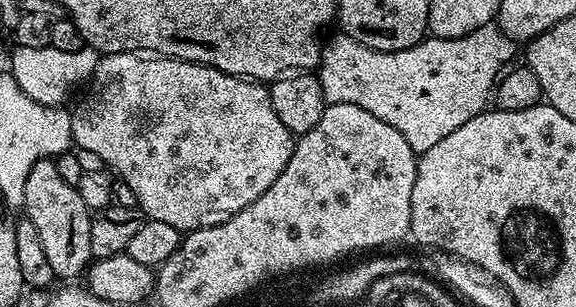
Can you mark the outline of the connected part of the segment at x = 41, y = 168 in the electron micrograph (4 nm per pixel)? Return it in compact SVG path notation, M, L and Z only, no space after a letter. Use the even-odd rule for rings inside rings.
M42 158L33 164L29 180L25 180L22 209L27 210L26 221L37 228L41 248L45 248L45 260L49 260L49 268L53 268L56 279L75 280L78 274L80 277L93 261L89 244L92 211L87 209L76 187L61 178L55 160Z

